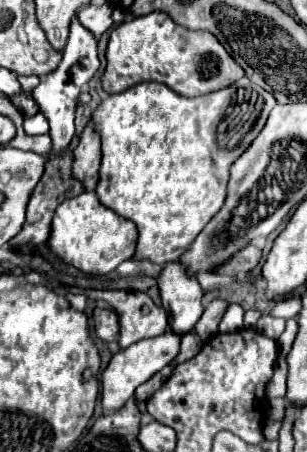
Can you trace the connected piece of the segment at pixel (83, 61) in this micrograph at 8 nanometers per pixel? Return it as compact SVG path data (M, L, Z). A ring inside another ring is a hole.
M73 18L71 22L71 34L69 34L69 42L63 50L63 60L61 64L47 74L47 78L33 90L31 98L37 102L39 112L47 118L49 122L49 136L53 138L53 148L55 154L63 152L73 134L75 134L75 108L77 108L77 98L81 94L83 84L87 84L91 80L91 76L97 72L99 68L99 58L97 58L97 40L93 38L93 34L89 34L89 30L85 30L81 24L77 24L77 20Z

